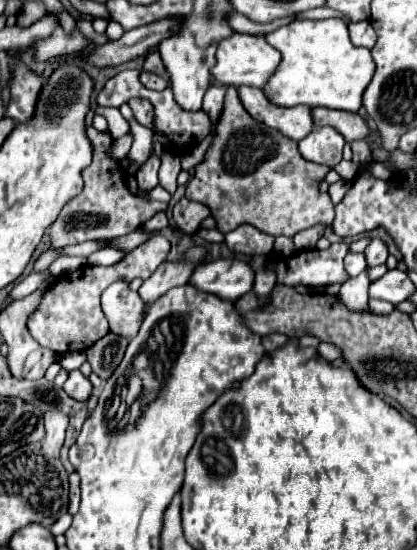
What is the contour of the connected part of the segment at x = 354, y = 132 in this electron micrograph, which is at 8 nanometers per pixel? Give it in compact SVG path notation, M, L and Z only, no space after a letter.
M312 107L312 121L314 127L330 125L342 133L342 137L350 143L356 139L364 139L368 135L368 125L358 113L328 109L328 107Z

